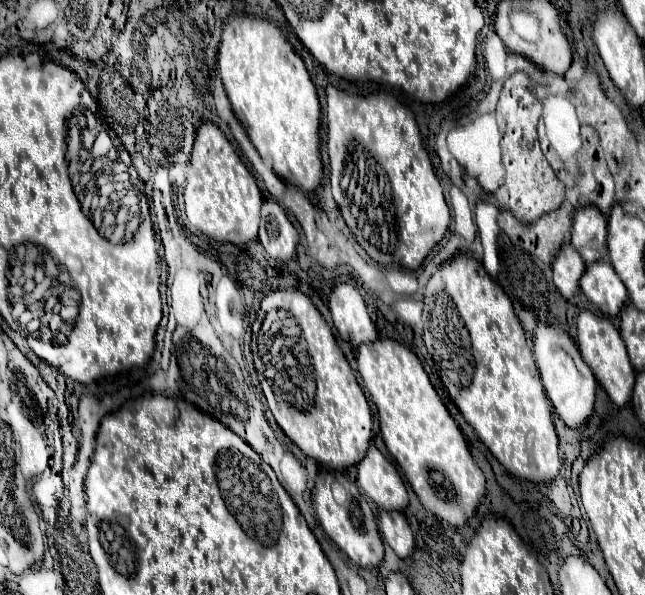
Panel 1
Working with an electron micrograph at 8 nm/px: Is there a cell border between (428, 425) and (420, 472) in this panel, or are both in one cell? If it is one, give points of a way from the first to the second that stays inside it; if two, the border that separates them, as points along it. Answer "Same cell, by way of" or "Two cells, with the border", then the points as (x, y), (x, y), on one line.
Same cell, by way of (424, 449)

